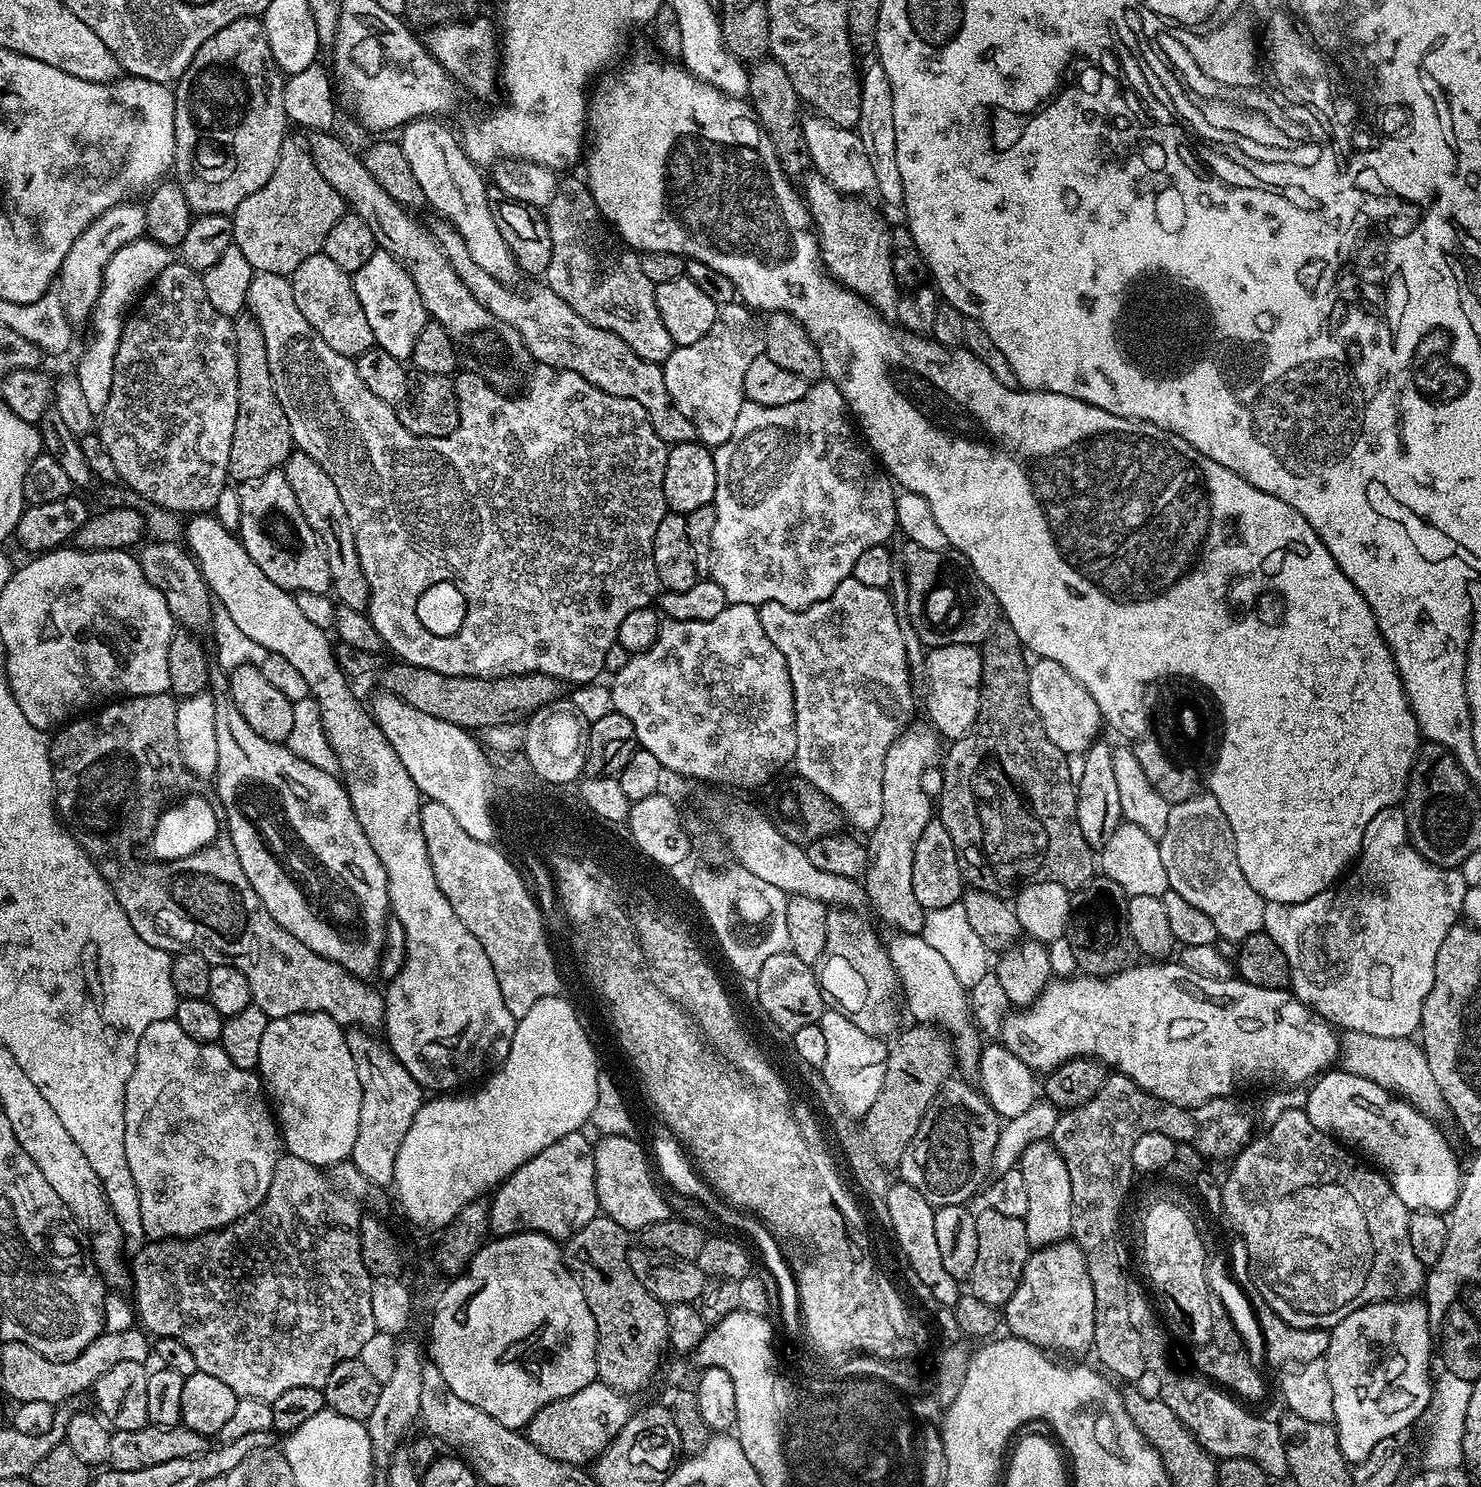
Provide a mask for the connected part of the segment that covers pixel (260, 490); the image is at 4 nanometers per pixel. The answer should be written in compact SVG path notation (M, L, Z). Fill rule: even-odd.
M283 471L267 472L262 478L245 480L238 488L241 498L241 524L238 529L246 554L254 558L254 566L290 593L323 592L332 586L330 566L326 566L324 551L316 540L314 530L302 518L294 490L286 482Z

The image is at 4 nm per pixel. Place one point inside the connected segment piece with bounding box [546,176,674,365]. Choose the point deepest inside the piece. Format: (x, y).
(592, 270)

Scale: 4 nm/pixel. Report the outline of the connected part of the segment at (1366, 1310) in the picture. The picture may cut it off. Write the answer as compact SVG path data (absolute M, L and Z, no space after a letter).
M1409 1298L1406 1300L1384 1300L1380 1304L1367 1304L1364 1308L1354 1310L1354 1314L1342 1318L1342 1322L1338 1322L1338 1326L1334 1326L1330 1331L1332 1337L1328 1343L1326 1363L1328 1366L1328 1377L1330 1378L1330 1390L1334 1390L1334 1414L1332 1419L1338 1434L1338 1442L1340 1443L1342 1454L1349 1465L1355 1466L1370 1454L1374 1446L1378 1445L1378 1442L1391 1436L1399 1437L1423 1412L1425 1415L1429 1411L1432 1403L1434 1380L1431 1375L1428 1377L1428 1363L1432 1360L1432 1352L1434 1356L1434 1328L1433 1325L1428 1323L1428 1311L1423 1299Z

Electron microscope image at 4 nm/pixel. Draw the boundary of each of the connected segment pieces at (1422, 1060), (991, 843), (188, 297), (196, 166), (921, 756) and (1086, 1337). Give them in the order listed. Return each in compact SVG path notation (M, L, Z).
M1361 1031L1344 1032L1341 1035L1340 1068L1346 1073L1366 1077L1387 1092L1407 1100L1432 1119L1447 1117L1447 1104L1430 1071L1423 1047L1411 1037L1379 1038Z
M997 622L992 628L992 632L987 636L983 644L979 645L980 657L982 658L982 682L980 683L980 709L976 725L967 732L961 740L953 740L947 745L944 760L944 777L940 780L940 800L938 796L938 819L942 826L946 826L946 831L954 841L954 850L959 854L963 868L962 876L973 888L981 888L987 892L997 894L1007 893L1007 888L1011 890L1019 889L1025 884L1037 884L1038 882L1058 882L1069 890L1080 888L1086 882L1090 882L1092 877L1097 875L1098 860L1094 855L1094 849L1088 845L1086 838L1082 838L1082 830L1078 826L1076 817L1076 780L1074 772L1068 769L1069 757L1050 738L1046 738L1046 730L1038 718L1038 710L1030 702L1028 693L1028 670L1029 661L1024 661L1026 649L1024 644L1014 634L1014 630L1006 622Z
M183 262L166 266L124 321L118 354L114 354L110 402L98 416L98 435L118 469L119 483L129 484L142 499L173 514L211 513L218 496L230 484L230 442L239 393L233 321L210 306L201 273Z
M247 16L230 22L230 26L222 26L214 38L206 38L202 46L198 46L198 54L186 66L186 70L180 75L174 84L176 105L174 106L174 142L176 143L176 163L174 165L174 179L182 186L182 194L186 194L186 202L190 202L193 213L196 214L222 214L227 216L236 211L238 205L254 190L262 190L266 182L270 182L270 174L274 174L274 166L278 166L278 154L282 150L282 142L289 135L290 121L284 109L284 81L279 68L276 67L274 58L270 54L270 44L266 42L266 30L263 23L257 17Z
M912 722L897 736L895 742L884 751L882 766L882 818L878 826L867 837L868 868L864 871L862 883L868 895L868 904L876 907L880 920L889 924L897 933L923 933L926 910L914 898L914 846L922 830L934 819L934 800L924 789L924 775L928 767L937 760L942 752L942 740L935 728L928 722Z
M1075 1239L1059 1240L1057 1244L1048 1244L1045 1248L1035 1249L1029 1255L1024 1267L1024 1274L1014 1294L1002 1305L1002 1320L1007 1331L1019 1340L1030 1342L1034 1346L1056 1352L1084 1352L1097 1339L1098 1334L1094 1330L1094 1318L1096 1317L1096 1288L1088 1273L1088 1263L1084 1257L1084 1251L1080 1249Z

